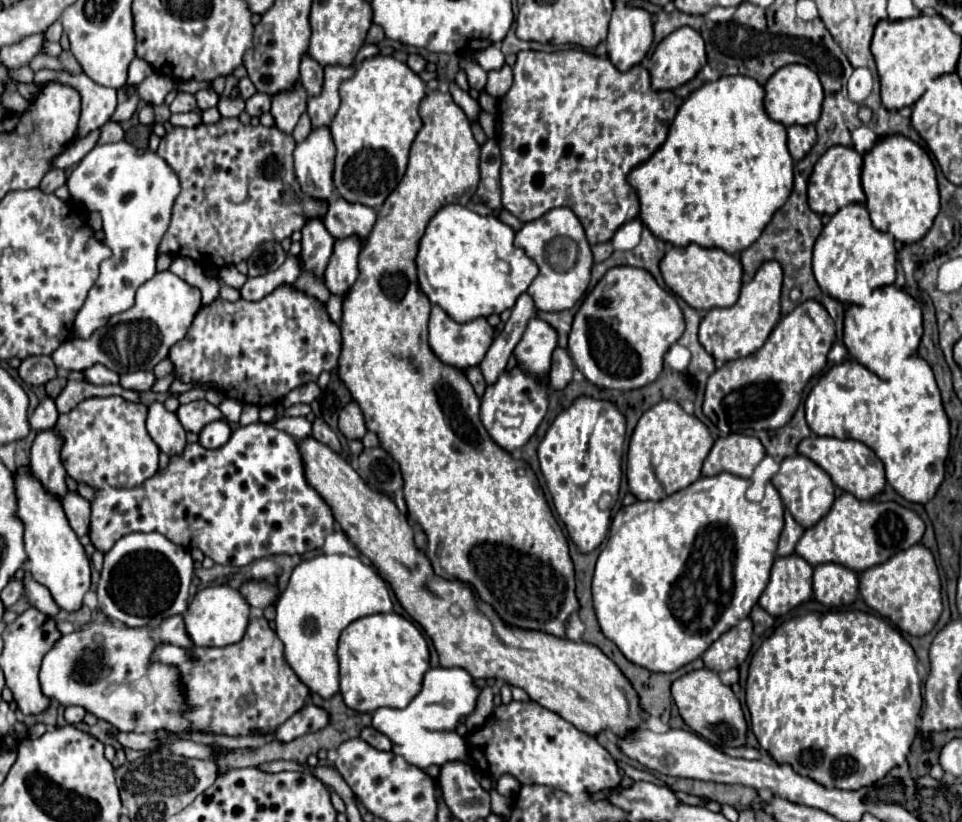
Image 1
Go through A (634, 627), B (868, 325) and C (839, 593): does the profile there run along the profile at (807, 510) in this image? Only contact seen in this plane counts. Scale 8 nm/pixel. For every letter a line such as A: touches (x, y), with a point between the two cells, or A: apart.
A: touches (778, 494)
B: apart
C: apart

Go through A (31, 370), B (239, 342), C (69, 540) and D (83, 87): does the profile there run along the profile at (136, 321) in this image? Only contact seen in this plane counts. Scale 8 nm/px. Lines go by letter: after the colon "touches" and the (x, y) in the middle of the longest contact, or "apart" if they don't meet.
A: touches (54, 363)
B: touches (187, 331)
C: apart
D: apart

